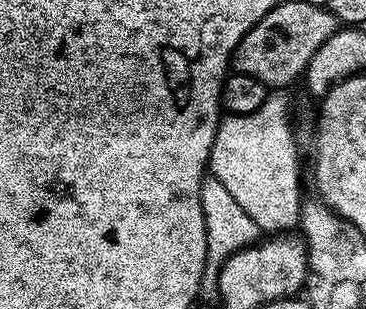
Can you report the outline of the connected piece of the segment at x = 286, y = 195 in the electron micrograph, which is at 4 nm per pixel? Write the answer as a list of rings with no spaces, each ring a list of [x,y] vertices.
[[[278,88],[267,93],[264,104],[255,110],[254,113],[223,115],[219,119],[218,130],[216,136],[214,137],[212,152],[210,153],[210,164],[208,167],[211,177],[220,180],[220,184],[223,184],[224,188],[226,188],[227,191],[235,197],[236,204],[239,204],[240,208],[243,208],[244,212],[247,212],[248,216],[252,217],[252,220],[255,220],[259,231],[268,234],[279,234],[293,231],[301,221],[302,203],[304,201],[304,195],[302,195],[300,190],[300,166],[298,164],[296,138],[292,134],[292,132],[294,133],[292,118],[290,122],[290,98],[287,94],[289,94],[287,91]]]

